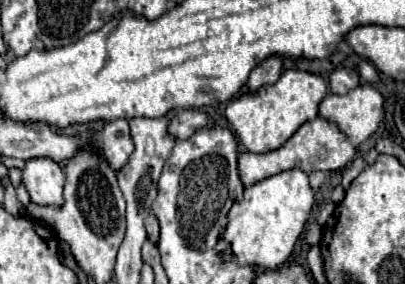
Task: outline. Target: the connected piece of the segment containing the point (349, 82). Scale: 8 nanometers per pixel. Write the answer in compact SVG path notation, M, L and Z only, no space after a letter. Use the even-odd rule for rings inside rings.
M342 67L342 69L336 69L336 71L330 73L330 91L332 93L344 95L358 85L360 85L360 75L358 75L356 69Z

